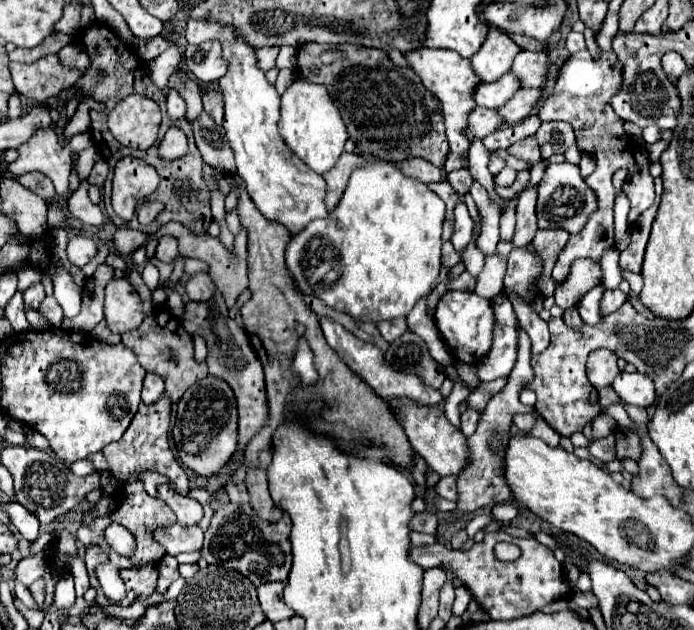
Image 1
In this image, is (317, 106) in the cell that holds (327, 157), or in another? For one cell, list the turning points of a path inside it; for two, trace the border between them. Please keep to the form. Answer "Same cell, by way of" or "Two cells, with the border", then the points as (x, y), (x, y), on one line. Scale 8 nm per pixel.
Same cell, by way of (319, 132)

